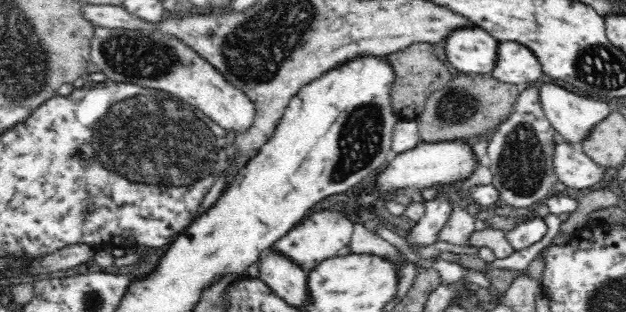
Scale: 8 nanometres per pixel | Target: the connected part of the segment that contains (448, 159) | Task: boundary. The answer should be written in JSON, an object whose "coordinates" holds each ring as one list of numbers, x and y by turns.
{"coordinates":[[460,139,427,142,418,144,405,154,400,154,379,176,377,184,382,190,393,190,393,192,415,191,417,188,430,188,433,184,444,184,451,187,450,182,456,182,452,187,456,187,458,180,468,178,479,167,474,162,473,150]]}

